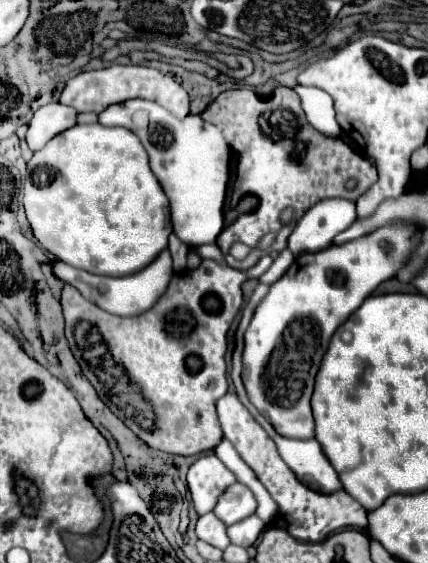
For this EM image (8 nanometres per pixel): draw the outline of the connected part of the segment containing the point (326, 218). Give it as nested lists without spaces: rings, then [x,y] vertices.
[[[324,199],[310,207],[292,231],[288,249],[298,257],[332,245],[332,239],[356,221],[356,207],[346,199]]]

